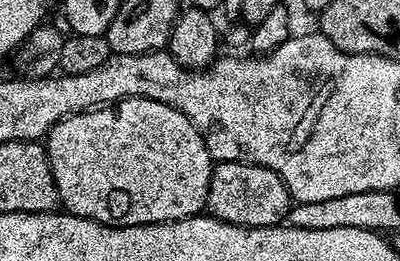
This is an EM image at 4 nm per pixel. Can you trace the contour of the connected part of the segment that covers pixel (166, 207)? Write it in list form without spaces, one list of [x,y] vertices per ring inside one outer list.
[[[120,99],[118,103],[104,105],[89,111],[79,111],[75,115],[65,117],[45,136],[47,156],[53,169],[55,184],[59,190],[59,202],[62,210],[69,215],[76,215],[82,219],[92,219],[103,223],[106,227],[132,227],[133,225],[149,225],[150,223],[172,223],[178,219],[188,219],[200,214],[206,208],[209,181],[213,160],[201,133],[177,109],[165,105],[161,101],[152,99]]]

